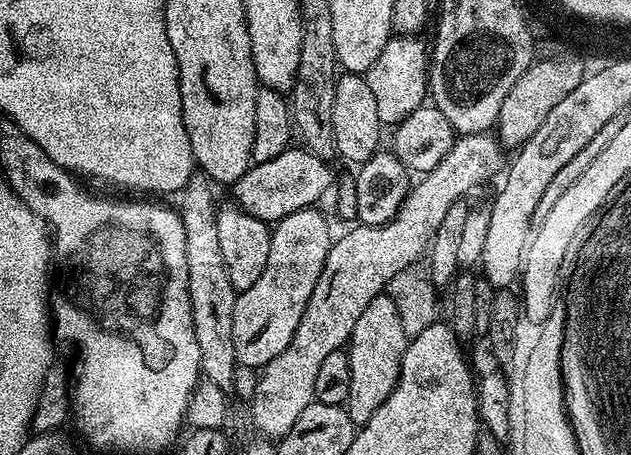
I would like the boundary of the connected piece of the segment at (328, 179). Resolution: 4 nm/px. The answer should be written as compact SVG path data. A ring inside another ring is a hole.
M290 146L273 160L253 163L252 166L233 183L235 203L256 219L275 224L296 211L309 209L327 191L333 189L336 173L327 161L316 157L308 149Z

